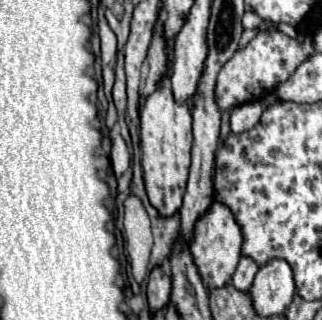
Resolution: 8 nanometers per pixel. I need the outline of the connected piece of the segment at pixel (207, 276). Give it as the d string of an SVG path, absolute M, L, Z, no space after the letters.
M212 203L208 213L198 219L194 239L190 243L190 253L194 257L194 265L198 267L198 273L210 291L224 287L232 279L232 275L238 267L238 261L240 261L240 247L242 247L240 227L234 221L230 209L226 209L220 203Z

